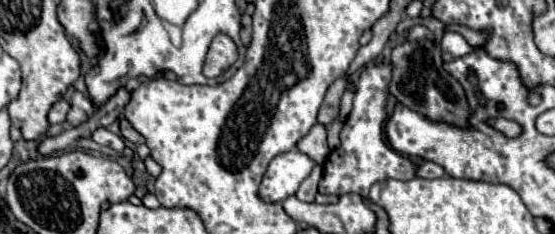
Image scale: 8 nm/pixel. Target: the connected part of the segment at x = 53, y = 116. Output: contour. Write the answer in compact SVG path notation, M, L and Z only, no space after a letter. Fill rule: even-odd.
M59 100L59 102L51 108L51 112L49 112L49 122L51 122L51 124L65 122L65 116L67 116L69 108L71 108L71 104L69 104L67 100Z

